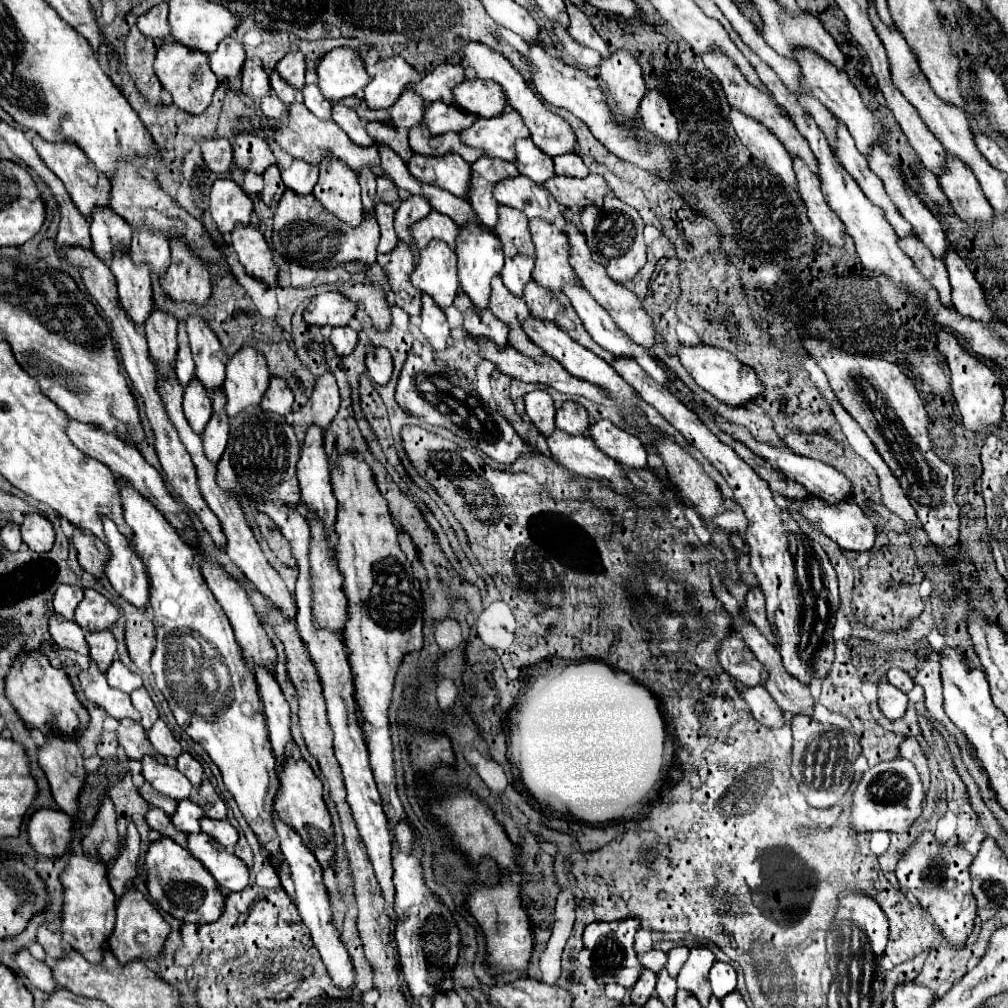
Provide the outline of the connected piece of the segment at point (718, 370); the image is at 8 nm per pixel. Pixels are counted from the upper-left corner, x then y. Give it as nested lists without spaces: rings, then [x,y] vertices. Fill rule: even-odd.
[[[704,343],[694,345],[694,347],[680,345],[676,349],[676,357],[704,391],[708,391],[710,395],[714,395],[718,401],[722,401],[726,405],[740,407],[742,403],[752,401],[756,395],[760,395],[764,391],[762,385],[756,379],[756,373],[750,367],[742,365],[732,353],[728,353],[720,347],[710,347],[710,345],[704,345]]]

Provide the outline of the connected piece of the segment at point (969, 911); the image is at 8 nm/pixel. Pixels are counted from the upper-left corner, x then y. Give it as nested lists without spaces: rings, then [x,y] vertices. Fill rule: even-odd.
[[[924,833],[896,865],[900,889],[912,893],[918,899],[918,903],[924,907],[924,913],[932,917],[932,921],[940,927],[942,937],[948,939],[954,949],[962,947],[974,929],[976,901],[970,891],[970,863],[972,855],[962,845],[946,849],[938,845],[932,833]]]

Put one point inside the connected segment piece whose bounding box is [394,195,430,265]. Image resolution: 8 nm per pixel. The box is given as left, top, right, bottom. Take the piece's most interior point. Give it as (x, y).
(414, 208)

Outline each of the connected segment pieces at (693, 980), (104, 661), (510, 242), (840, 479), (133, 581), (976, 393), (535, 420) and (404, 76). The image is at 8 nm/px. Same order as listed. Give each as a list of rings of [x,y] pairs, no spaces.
[[[698,947],[698,949],[690,949],[688,961],[684,963],[684,967],[680,969],[676,981],[680,989],[690,991],[702,1007],[708,1005],[710,999],[710,983],[708,983],[708,971],[714,965],[714,955],[710,949],[706,947]]]
[[[110,631],[88,633],[86,643],[90,647],[90,659],[100,667],[102,673],[108,671],[112,661],[116,659],[116,639]]]
[[[500,205],[498,215],[500,217],[494,231],[504,245],[504,255],[506,257],[514,257],[514,255],[536,257],[526,215],[520,215],[520,211],[512,207],[504,207],[504,205]]]
[[[714,413],[714,423],[716,423],[716,427],[718,427],[720,431],[724,431],[724,433],[730,435],[732,439],[740,441],[742,445],[746,445],[754,455],[758,455],[758,457],[762,457],[764,461],[768,461],[768,463],[770,463],[776,471],[780,471],[784,477],[788,477],[788,479],[804,485],[804,487],[808,489],[808,493],[814,493],[814,495],[822,497],[822,499],[828,501],[828,503],[842,501],[842,499],[850,493],[850,481],[848,481],[842,473],[838,473],[836,469],[832,469],[830,465],[820,463],[820,461],[816,461],[816,459],[808,459],[808,457],[796,455],[796,453],[792,453],[790,449],[784,449],[784,447],[768,447],[766,443],[760,443],[758,439],[754,439],[754,435],[752,435],[746,427],[740,427],[740,425],[724,419],[724,417],[718,415],[718,413]]]
[[[102,517],[106,547],[110,551],[104,573],[112,583],[114,591],[128,599],[136,607],[146,607],[148,601],[148,577],[144,573],[144,565],[134,553],[130,541],[118,531],[116,523],[108,517]]]
[[[940,331],[938,333],[938,347],[948,359],[948,367],[952,371],[952,395],[956,399],[956,405],[960,409],[964,427],[968,431],[980,433],[996,427],[1002,419],[1002,407],[1004,407],[1004,395],[998,377],[980,361],[980,357],[968,353],[954,335]]]
[[[532,391],[524,395],[526,415],[532,425],[546,437],[554,431],[554,401],[546,391]]]
[[[390,57],[368,67],[372,81],[364,89],[364,101],[370,109],[388,109],[400,97],[400,93],[420,79],[402,57]]]

